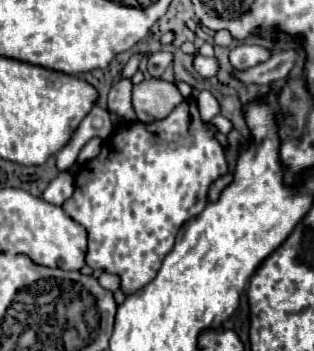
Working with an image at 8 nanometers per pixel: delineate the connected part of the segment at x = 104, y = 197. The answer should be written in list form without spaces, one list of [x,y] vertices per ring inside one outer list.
[[[190,98],[160,122],[124,122],[104,140],[102,152],[78,168],[76,190],[62,208],[88,230],[86,264],[118,274],[126,294],[156,276],[180,226],[204,210],[208,186],[226,174],[228,164],[214,132],[212,124],[200,122],[198,106]]]

